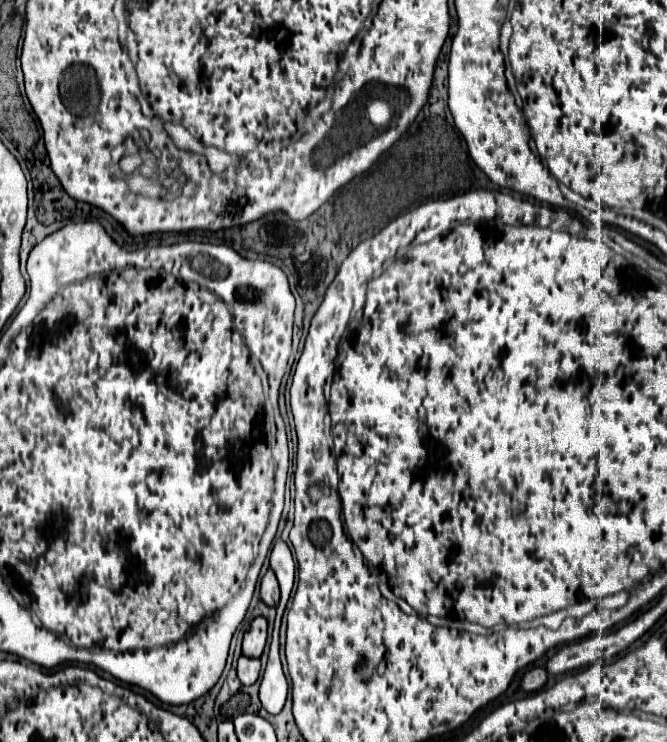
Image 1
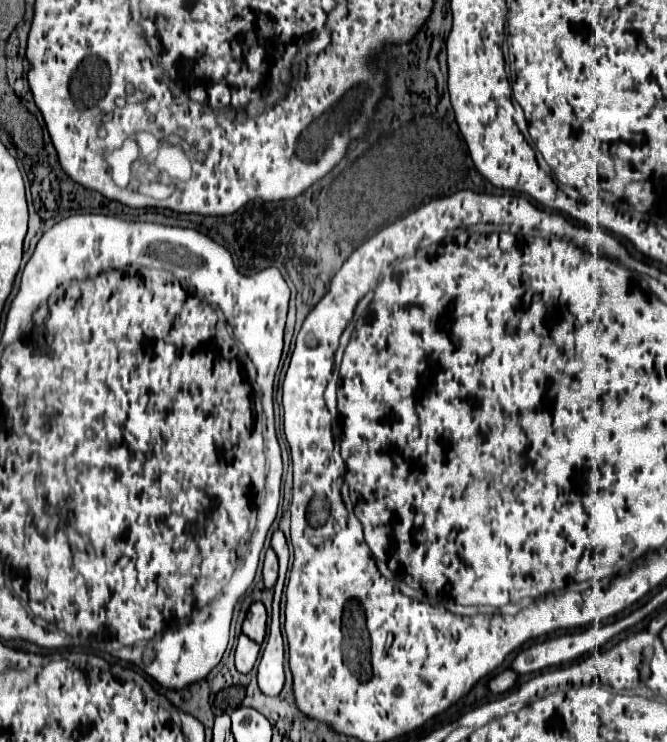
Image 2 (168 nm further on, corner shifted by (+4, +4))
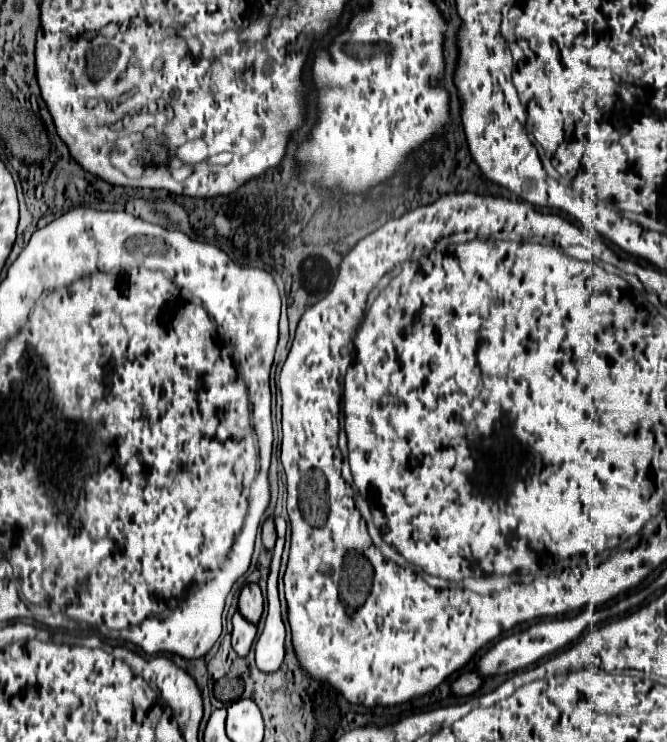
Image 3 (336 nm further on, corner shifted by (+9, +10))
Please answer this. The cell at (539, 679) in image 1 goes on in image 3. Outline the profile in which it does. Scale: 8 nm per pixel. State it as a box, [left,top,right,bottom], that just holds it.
[452,672,484,694]

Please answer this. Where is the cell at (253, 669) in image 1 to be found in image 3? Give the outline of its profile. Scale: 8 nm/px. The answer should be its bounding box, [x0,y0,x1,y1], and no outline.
[232,612,256,656]

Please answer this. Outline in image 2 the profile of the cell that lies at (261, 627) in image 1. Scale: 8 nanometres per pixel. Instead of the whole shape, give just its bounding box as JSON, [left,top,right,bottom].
[243,602,267,644]

